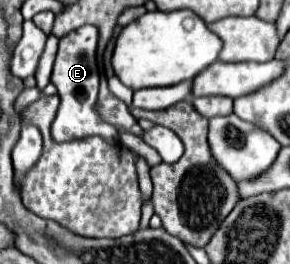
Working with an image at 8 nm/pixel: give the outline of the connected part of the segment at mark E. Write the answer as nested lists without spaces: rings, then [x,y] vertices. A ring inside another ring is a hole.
[[[84,25],[78,31],[72,31],[70,35],[64,35],[60,39],[60,47],[58,47],[54,69],[52,69],[52,83],[56,85],[58,95],[60,95],[60,107],[52,123],[54,141],[64,143],[72,139],[90,137],[90,135],[100,135],[104,139],[118,141],[116,127],[106,123],[102,115],[98,113],[100,73],[98,73],[96,49],[98,49],[98,27],[94,25]]]

